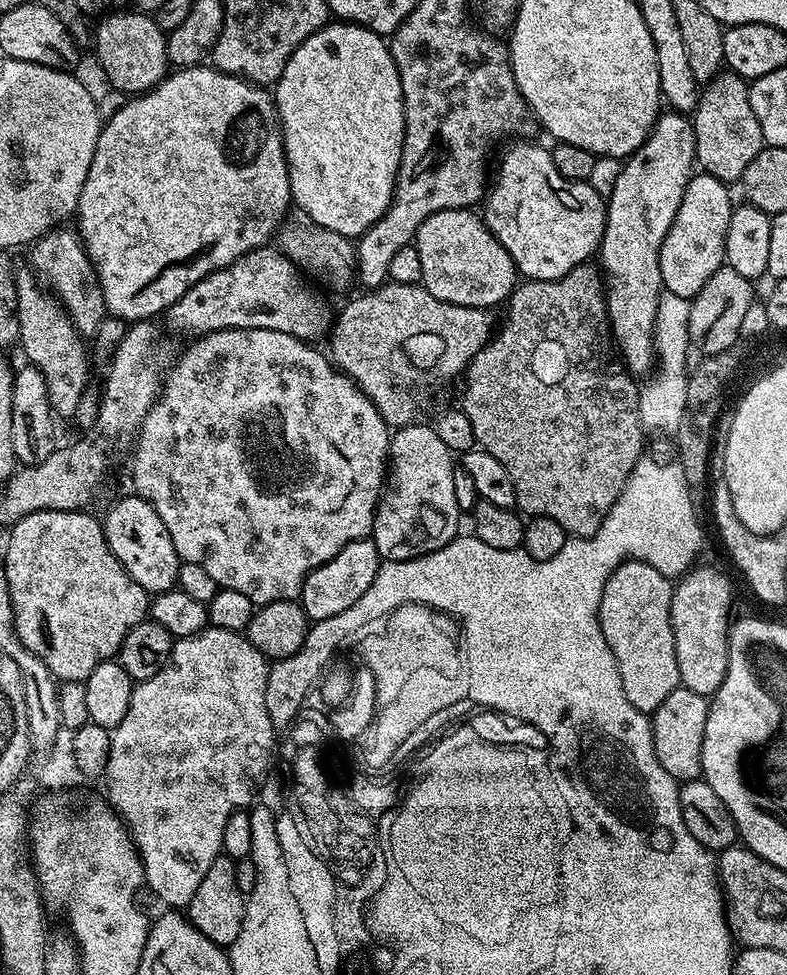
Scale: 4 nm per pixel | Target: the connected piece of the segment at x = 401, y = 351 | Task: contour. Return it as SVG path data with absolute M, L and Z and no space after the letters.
M387 283L368 290L357 300L352 300L335 317L327 341L327 355L333 364L349 376L374 402L378 414L387 422L389 429L404 428L417 419L416 404L420 403L423 388L440 388L467 369L468 363L488 345L494 335L493 313L487 308L454 306L442 302L420 284Z

